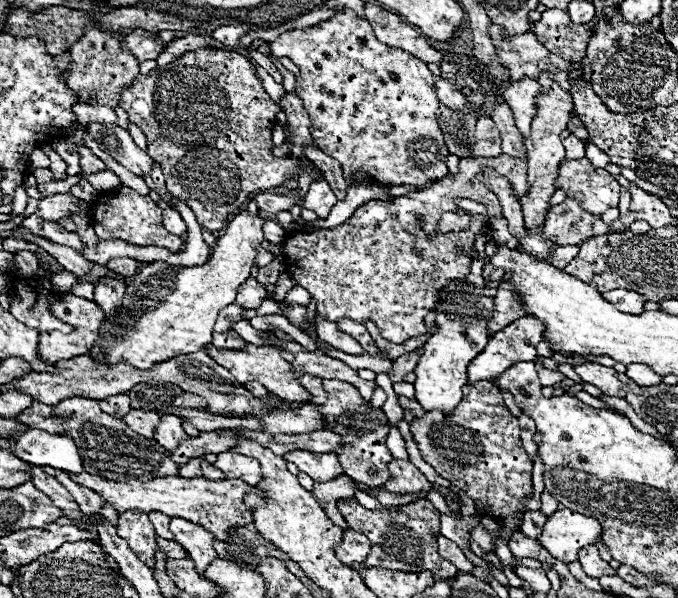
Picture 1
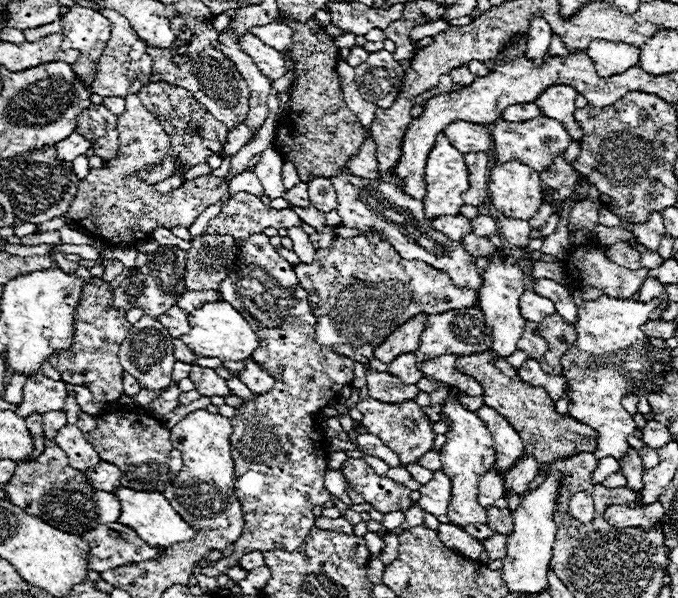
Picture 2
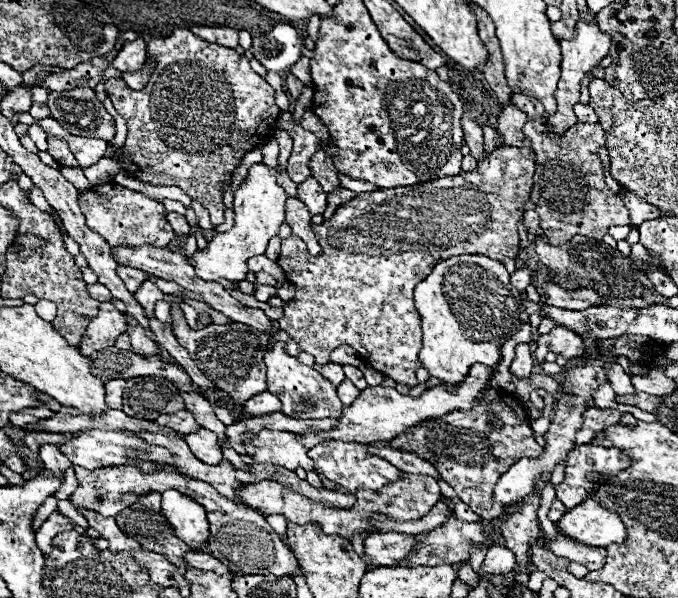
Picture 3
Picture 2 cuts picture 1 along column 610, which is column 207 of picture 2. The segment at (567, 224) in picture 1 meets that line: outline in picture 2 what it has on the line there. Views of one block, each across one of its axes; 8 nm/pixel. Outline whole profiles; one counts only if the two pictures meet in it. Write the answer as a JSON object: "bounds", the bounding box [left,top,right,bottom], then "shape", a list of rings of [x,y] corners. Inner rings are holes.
{"bounds":[208,192,302,240],"shape":[[[238,192],[232,196],[228,206],[208,222],[208,234],[228,234],[236,240],[246,240],[252,234],[262,234],[266,228],[302,228],[302,220],[292,208],[274,210],[266,208],[260,198],[248,192]]]}

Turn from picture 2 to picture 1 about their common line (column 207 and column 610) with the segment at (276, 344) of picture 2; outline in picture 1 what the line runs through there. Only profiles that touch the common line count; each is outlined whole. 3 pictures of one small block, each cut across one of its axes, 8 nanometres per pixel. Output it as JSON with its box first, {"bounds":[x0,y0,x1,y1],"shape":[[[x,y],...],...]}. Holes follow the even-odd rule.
{"bounds":[578,544,616,578],"shape":[[[592,544],[592,546],[586,546],[578,552],[578,560],[584,568],[584,572],[592,578],[600,578],[600,576],[614,576],[616,570],[612,566],[608,566],[608,562],[604,562],[598,554],[598,548]]]}

